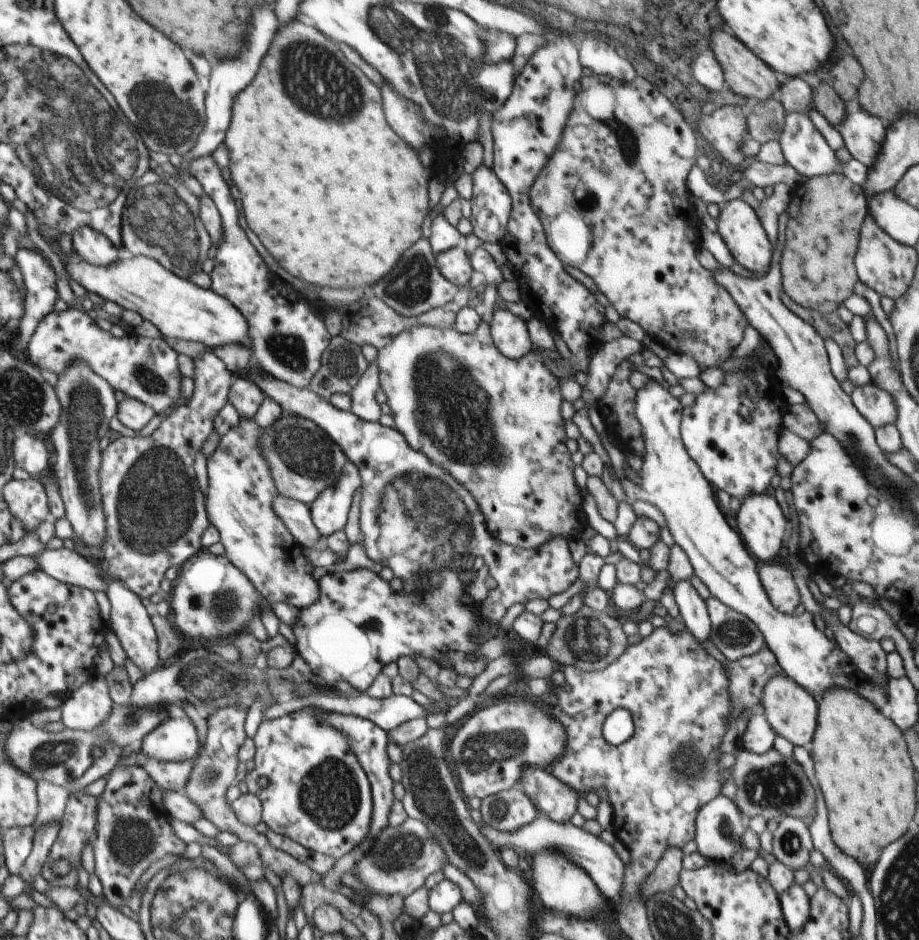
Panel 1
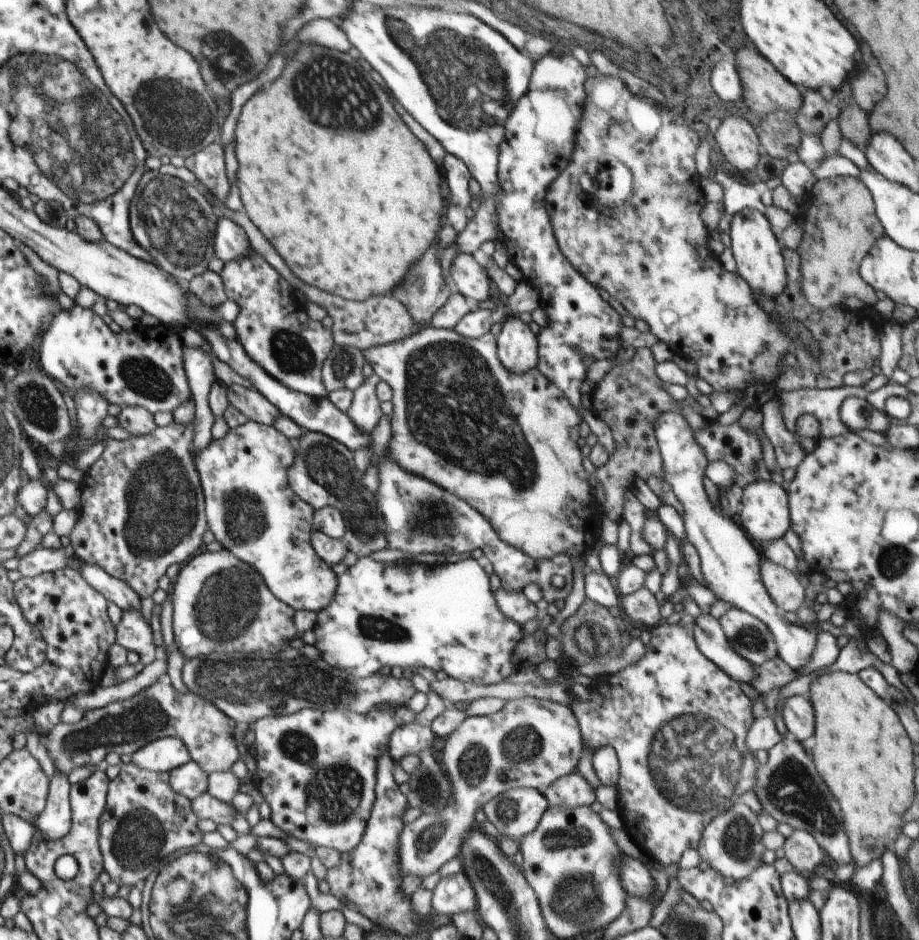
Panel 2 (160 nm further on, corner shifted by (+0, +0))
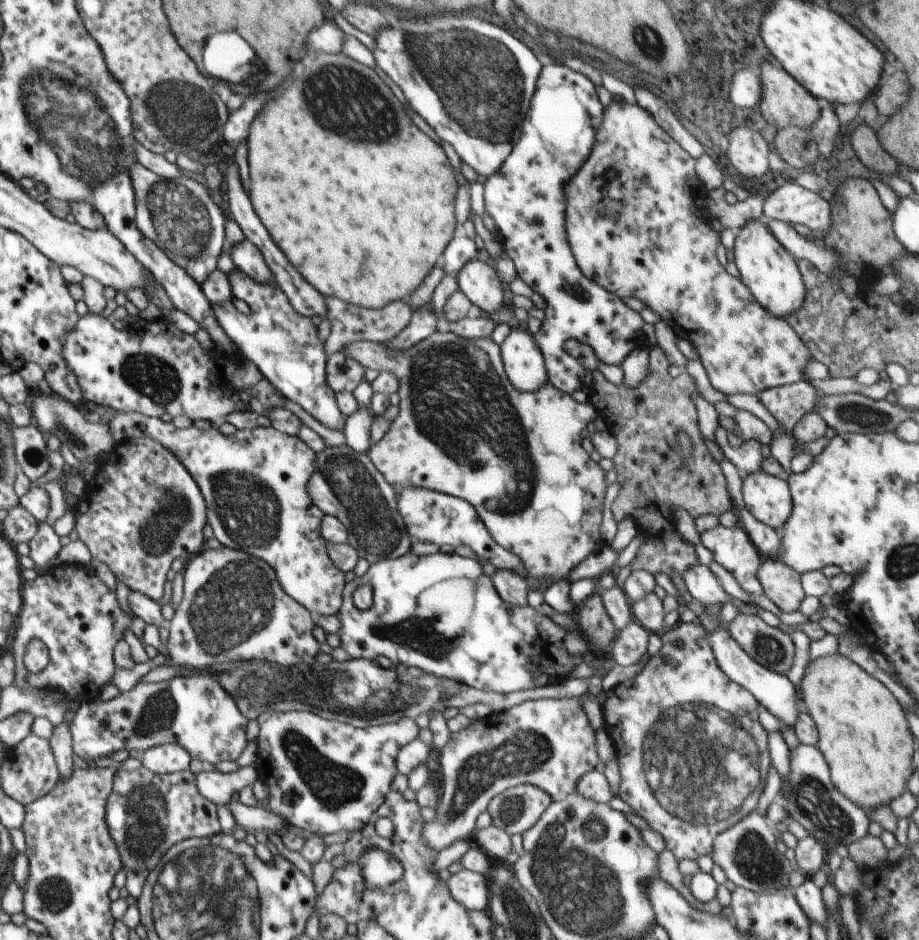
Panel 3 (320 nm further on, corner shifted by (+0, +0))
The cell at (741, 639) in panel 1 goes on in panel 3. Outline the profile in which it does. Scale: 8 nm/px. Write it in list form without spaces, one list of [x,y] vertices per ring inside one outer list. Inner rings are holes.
[[[739,613],[734,620],[729,622],[727,630],[742,647],[742,650],[762,667],[782,675],[786,675],[792,668],[795,648],[792,638],[778,627],[766,624],[758,615]]]

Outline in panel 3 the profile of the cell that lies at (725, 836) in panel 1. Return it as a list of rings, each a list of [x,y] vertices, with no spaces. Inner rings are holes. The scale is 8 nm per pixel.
[[[756,811],[750,812],[750,814],[746,815],[746,818],[742,818],[742,822],[737,822],[734,826],[720,833],[714,839],[713,851],[710,856],[713,858],[714,863],[724,870],[727,878],[734,882],[737,887],[757,893],[765,892],[770,894],[772,891],[788,889],[790,887],[790,874],[794,870],[793,865],[796,866],[796,864],[788,861],[784,853],[776,849],[776,839],[772,823],[768,822],[764,816],[761,816]]]

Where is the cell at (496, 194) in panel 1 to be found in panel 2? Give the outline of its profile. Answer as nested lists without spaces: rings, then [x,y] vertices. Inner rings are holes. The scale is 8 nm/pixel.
[[[419,2],[419,7],[409,11],[400,8],[371,8],[358,12],[353,10],[352,6],[338,26],[348,36],[351,46],[360,52],[362,62],[369,69],[380,72],[386,86],[408,114],[438,140],[446,153],[460,158],[470,170],[472,178],[480,184],[480,206],[474,218],[467,223],[466,229],[457,234],[455,241],[458,252],[473,255],[484,242],[500,239],[496,212],[500,190],[497,176],[498,148],[505,141],[506,118],[514,110],[514,104],[529,89],[534,63],[500,32],[473,15],[450,13],[444,8],[440,10],[438,6],[430,8],[429,4],[424,2]]]

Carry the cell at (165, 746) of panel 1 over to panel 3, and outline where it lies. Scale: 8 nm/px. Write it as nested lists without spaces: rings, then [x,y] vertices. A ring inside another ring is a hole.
[[[167,743],[140,754],[142,767],[154,774],[173,774],[188,771],[192,759],[190,754],[177,743]]]

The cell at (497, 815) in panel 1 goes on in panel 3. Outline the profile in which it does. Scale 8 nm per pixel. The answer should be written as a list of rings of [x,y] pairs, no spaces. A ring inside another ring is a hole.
[[[520,784],[498,794],[487,806],[492,826],[505,830],[510,836],[523,834],[540,820],[553,800],[541,788]]]

